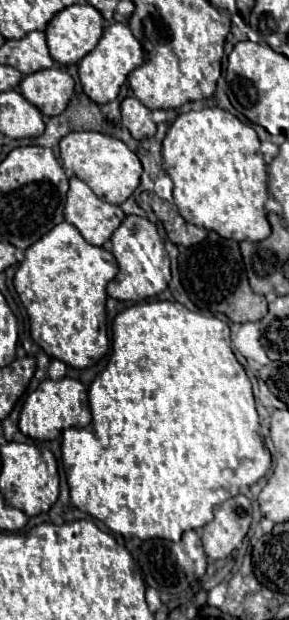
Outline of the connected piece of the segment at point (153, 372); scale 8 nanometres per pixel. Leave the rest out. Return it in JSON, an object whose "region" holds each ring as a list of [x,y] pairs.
{"region":[[[148,300],[134,304],[122,310],[112,322],[112,342],[110,360],[102,374],[98,374],[88,390],[92,422],[86,428],[68,428],[62,436],[62,466],[66,470],[70,501],[72,505],[98,520],[102,520],[114,534],[122,536],[138,536],[142,540],[148,538],[164,538],[178,542],[182,532],[196,530],[206,526],[212,518],[212,508],[222,504],[226,498],[244,492],[252,484],[256,484],[268,470],[270,470],[270,452],[264,446],[264,438],[260,432],[258,412],[254,406],[252,384],[246,376],[242,364],[236,360],[230,348],[230,328],[226,322],[218,320],[216,316],[202,316],[198,312],[190,312],[180,302],[168,300]]]}

